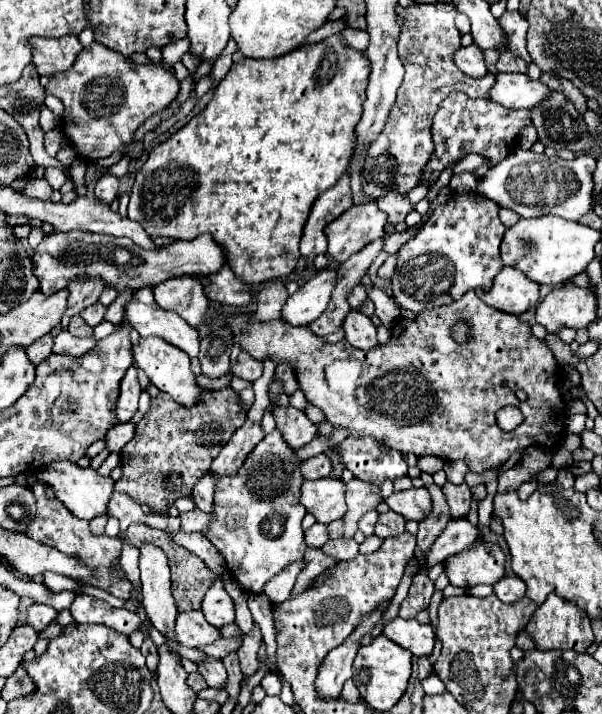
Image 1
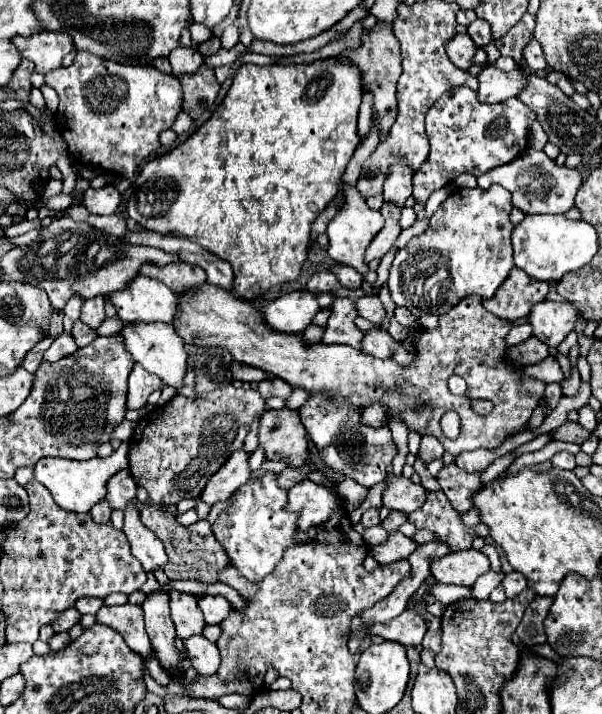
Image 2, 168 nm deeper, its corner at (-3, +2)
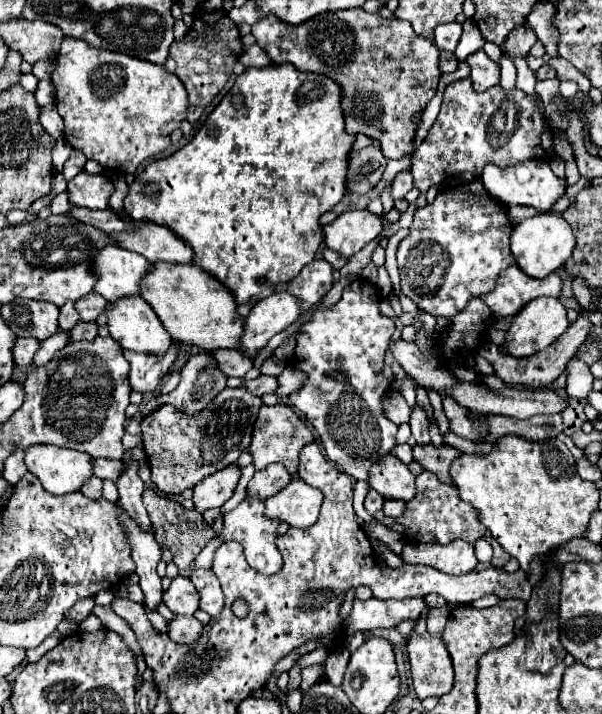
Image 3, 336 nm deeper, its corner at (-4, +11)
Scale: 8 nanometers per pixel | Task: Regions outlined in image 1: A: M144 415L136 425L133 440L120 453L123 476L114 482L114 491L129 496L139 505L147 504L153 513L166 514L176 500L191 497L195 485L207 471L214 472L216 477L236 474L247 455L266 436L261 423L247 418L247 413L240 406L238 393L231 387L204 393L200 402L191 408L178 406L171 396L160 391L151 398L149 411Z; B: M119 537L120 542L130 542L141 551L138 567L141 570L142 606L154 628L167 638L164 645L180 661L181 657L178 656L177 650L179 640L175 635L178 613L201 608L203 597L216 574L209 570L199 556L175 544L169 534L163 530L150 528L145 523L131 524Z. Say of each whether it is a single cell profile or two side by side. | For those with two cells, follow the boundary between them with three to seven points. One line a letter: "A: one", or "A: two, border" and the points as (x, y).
A: two, border (247, 418), (230, 436), (212, 460), (210, 470)
B: two, border (139, 548), (142, 543), (154, 543), (166, 556), (171, 594), (178, 612)

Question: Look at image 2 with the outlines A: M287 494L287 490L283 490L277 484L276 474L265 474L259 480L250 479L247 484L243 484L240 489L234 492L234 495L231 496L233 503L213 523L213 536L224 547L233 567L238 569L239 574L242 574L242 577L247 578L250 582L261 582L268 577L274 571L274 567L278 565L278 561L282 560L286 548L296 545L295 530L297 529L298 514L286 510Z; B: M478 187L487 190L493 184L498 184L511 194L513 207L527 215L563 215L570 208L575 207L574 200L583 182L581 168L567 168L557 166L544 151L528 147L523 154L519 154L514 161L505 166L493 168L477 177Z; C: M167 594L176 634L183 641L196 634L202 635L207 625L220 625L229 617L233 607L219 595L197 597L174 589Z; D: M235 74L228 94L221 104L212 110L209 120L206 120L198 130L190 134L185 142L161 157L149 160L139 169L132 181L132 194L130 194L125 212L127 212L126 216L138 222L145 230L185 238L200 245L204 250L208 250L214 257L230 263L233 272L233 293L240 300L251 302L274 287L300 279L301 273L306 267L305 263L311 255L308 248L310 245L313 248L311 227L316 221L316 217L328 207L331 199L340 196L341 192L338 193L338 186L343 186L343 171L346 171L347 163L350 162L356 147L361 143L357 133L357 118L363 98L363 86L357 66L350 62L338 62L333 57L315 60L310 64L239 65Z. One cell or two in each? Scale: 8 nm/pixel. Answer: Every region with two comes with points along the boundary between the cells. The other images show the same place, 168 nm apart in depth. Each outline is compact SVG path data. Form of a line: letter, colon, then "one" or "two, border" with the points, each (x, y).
A: one
B: one
C: two, border (197, 597), (197, 605), (207, 624)
D: one

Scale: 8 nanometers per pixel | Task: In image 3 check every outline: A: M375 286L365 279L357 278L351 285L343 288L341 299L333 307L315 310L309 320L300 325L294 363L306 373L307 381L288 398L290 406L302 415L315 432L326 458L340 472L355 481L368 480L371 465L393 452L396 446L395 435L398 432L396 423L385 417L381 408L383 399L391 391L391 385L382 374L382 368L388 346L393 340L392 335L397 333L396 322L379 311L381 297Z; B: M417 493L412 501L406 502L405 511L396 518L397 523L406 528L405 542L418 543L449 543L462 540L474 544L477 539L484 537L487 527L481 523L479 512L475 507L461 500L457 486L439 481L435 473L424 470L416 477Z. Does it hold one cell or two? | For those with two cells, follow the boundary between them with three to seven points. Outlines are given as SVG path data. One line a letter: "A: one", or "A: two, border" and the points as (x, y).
A: one
B: one

